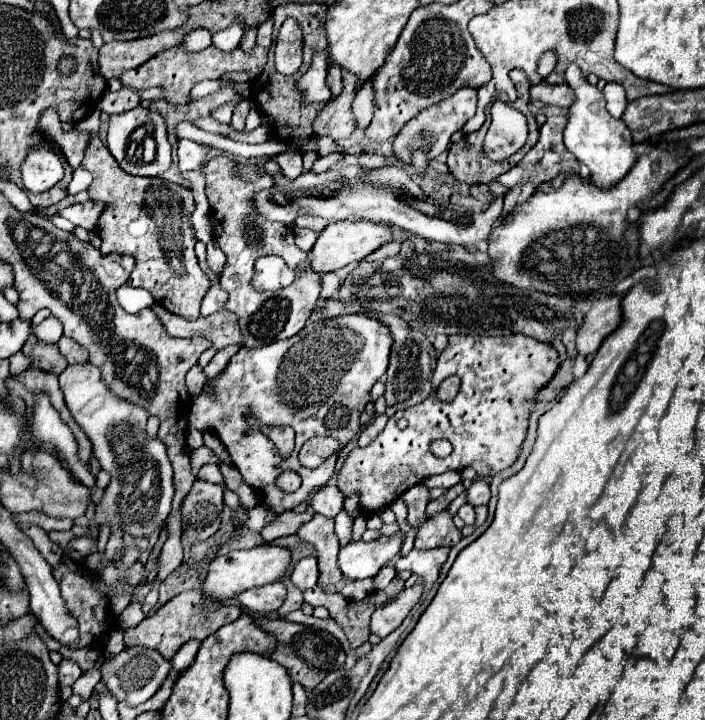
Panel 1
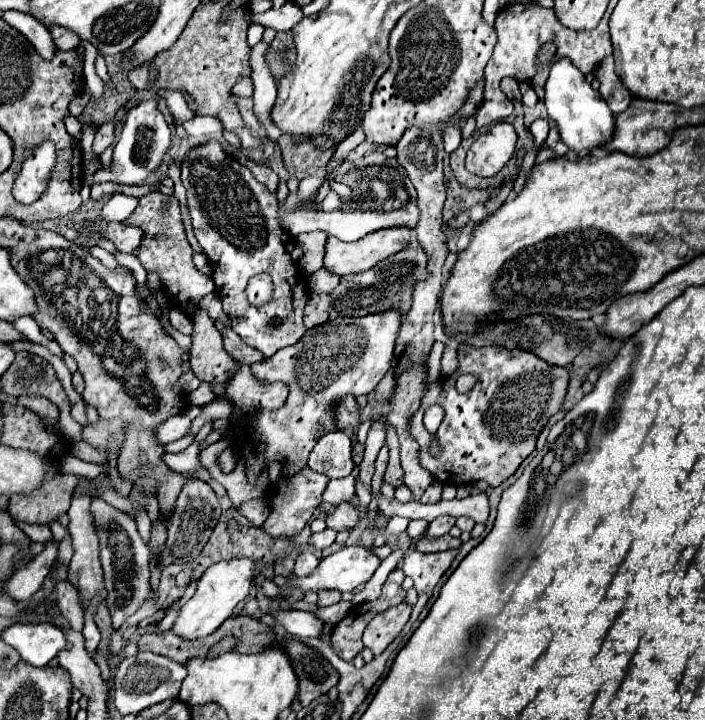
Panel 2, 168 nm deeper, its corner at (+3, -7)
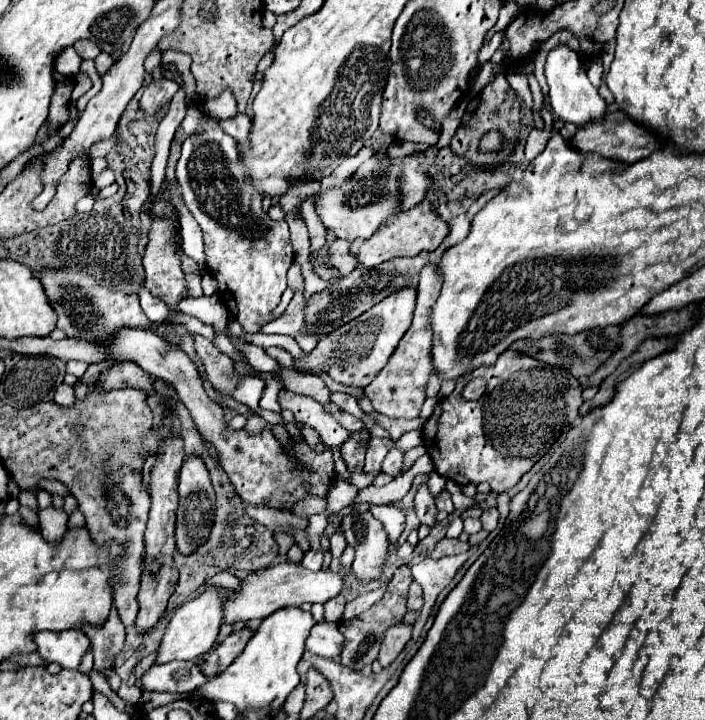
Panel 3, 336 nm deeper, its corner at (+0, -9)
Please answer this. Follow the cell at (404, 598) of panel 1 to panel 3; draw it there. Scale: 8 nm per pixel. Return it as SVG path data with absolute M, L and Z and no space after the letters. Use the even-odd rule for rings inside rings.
M395 624L387 630L385 640L381 644L381 652L379 652L379 662L383 668L387 668L405 648L405 644L411 640L411 626L409 624Z

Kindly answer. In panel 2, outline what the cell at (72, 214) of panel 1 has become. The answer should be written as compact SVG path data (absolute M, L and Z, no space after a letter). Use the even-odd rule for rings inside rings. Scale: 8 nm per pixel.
M114 194L98 212L98 216L106 222L114 220L114 222L122 222L124 216L128 212L132 212L136 208L136 198L132 196L124 196L124 194Z

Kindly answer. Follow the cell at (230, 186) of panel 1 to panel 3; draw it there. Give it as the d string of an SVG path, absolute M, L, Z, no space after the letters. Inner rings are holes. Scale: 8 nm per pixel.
M203 114L199 132L185 138L177 162L177 182L185 206L201 226L207 272L219 284L221 304L247 332L259 332L271 320L269 314L287 288L287 270L295 260L289 226L285 220L275 222L263 212L261 196L243 180L245 166L239 162L235 138L225 134L217 122L219 118Z

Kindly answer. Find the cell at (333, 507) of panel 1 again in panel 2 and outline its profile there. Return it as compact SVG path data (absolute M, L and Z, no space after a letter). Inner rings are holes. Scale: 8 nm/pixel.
M340 502L334 506L332 512L326 514L326 526L340 532L340 530L350 530L356 526L358 520L358 510L350 502Z

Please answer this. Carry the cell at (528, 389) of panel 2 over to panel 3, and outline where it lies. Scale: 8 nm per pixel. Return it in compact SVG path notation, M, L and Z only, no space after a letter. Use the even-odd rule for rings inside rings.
M505 350L493 366L481 366L471 376L459 378L453 394L435 406L433 416L427 420L423 428L425 448L435 462L435 472L447 480L457 482L459 486L465 486L465 484L477 486L481 482L489 482L491 490L497 494L513 488L521 480L521 476L529 472L541 456L547 454L559 430L563 426L575 424L575 420L579 418L579 406L583 404L581 392L583 392L583 386L567 370L559 366L543 364L515 350ZM477 376L487 380L487 390L479 400L473 400L473 402L465 400L461 392L467 380Z

